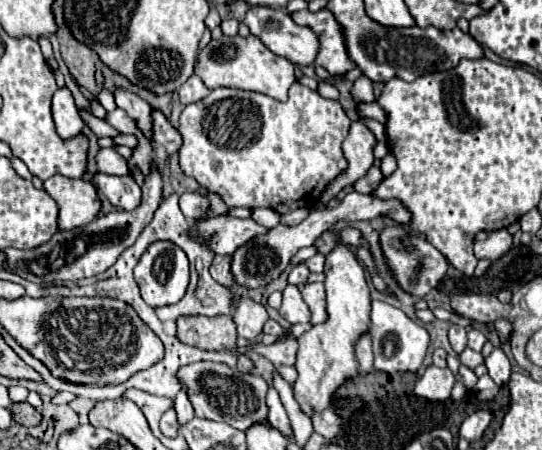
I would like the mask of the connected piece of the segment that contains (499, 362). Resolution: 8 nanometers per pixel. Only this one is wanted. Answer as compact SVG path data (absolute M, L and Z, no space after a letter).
M493 349L493 353L485 359L485 365L487 365L487 369L489 369L489 377L491 377L499 387L503 387L503 385L509 381L511 363L509 363L507 355L505 355L501 349Z

